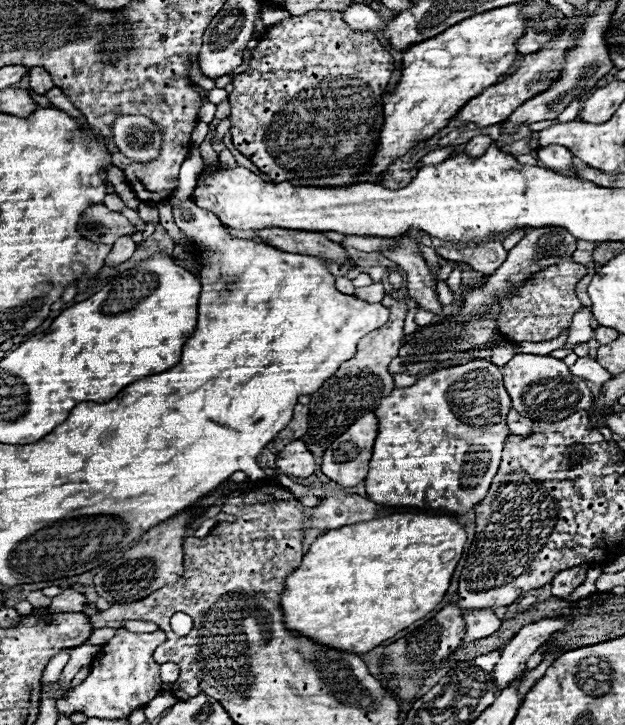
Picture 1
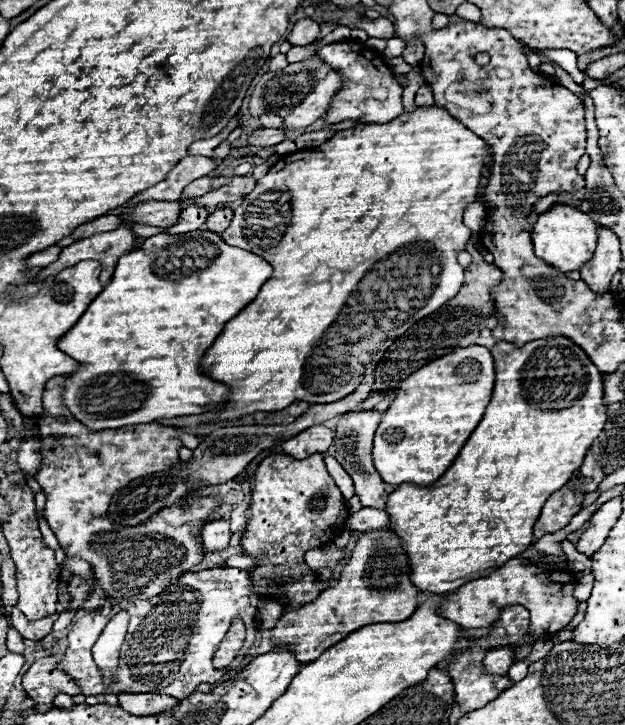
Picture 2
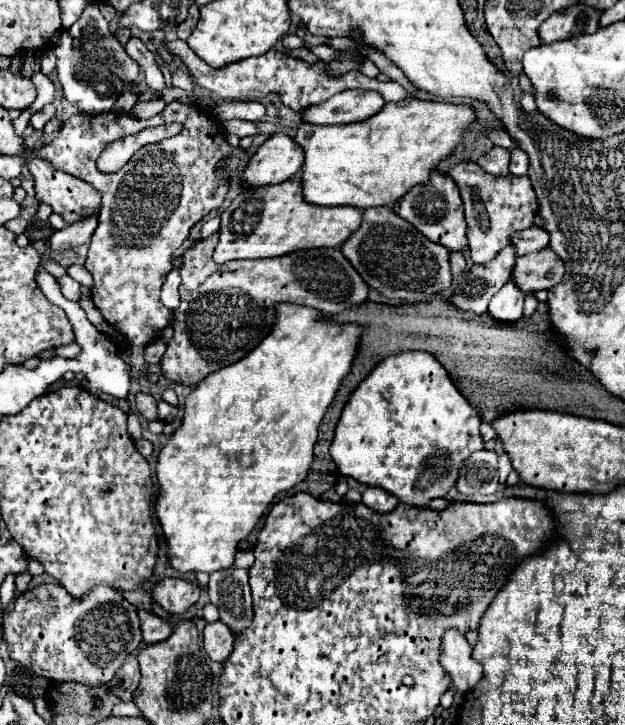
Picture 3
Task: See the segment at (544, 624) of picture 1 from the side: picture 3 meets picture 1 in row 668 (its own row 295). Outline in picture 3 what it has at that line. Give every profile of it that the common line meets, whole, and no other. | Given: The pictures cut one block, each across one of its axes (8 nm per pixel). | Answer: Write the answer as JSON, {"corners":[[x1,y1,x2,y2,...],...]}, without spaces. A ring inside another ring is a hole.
{"corners":[[506,282,500,292,490,300,488,314,496,322,504,324,514,324,516,320,522,318,522,308,524,308,524,294,514,286,514,282]]}

